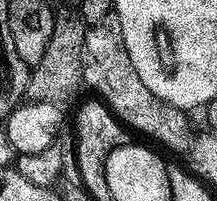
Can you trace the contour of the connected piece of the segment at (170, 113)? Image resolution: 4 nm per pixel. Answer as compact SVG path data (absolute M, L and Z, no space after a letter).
M108 18L88 27L83 43L83 84L99 92L95 93L98 99L108 109L111 107L115 111L115 116L121 123L148 136L143 138L156 140L151 142L164 144L171 152L190 153L197 139L197 132L191 129L191 120L187 117L190 115L182 108L165 104L148 88L144 88L141 78L135 76L133 62L129 62L129 54L125 50L125 38L118 18Z

